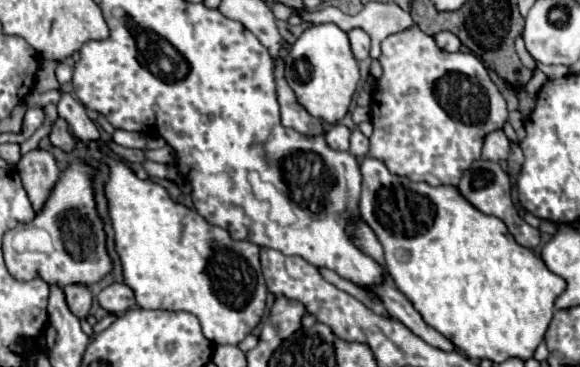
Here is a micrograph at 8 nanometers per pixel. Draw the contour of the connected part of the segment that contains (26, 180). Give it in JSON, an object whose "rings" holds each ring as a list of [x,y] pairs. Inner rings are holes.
{"rings":[[[34,149],[20,159],[16,169],[22,177],[24,189],[30,197],[34,211],[42,211],[46,199],[50,197],[50,191],[54,189],[54,183],[60,177],[60,169],[56,167],[54,157],[48,151]]]}

